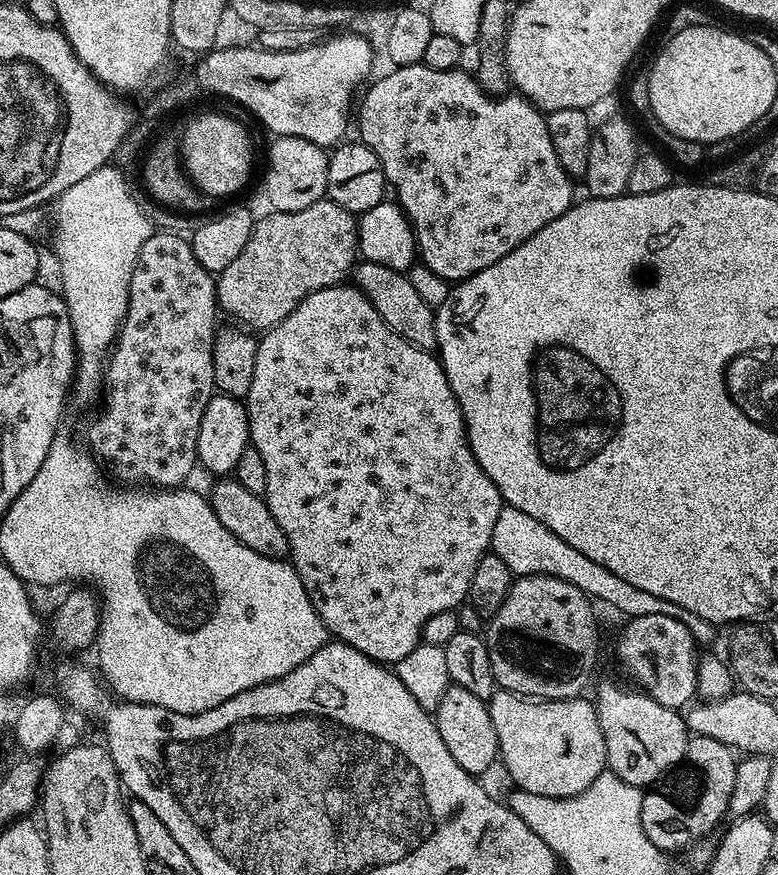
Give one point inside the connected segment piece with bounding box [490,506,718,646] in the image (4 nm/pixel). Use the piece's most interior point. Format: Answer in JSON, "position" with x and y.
{"position":[530,549]}

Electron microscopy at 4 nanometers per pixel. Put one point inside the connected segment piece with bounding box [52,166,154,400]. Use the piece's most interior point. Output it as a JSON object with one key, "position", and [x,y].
{"position":[100,227]}

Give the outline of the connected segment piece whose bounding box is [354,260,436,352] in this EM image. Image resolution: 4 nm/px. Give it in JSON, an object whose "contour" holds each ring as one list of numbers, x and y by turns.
{"contour":[[364,260,357,263,354,269,354,284,360,292,378,310,382,322,390,326,406,342,418,346,422,350,432,352,436,346,436,314,426,300,418,294,411,285,411,278,408,274,398,270,390,270,390,266,382,266,382,262,370,262]]}

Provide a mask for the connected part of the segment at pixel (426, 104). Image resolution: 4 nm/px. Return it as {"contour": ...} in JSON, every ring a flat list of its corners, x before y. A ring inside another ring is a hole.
{"contour":[[421,62,393,67,390,71,392,72,386,73,381,80,373,79,367,85,369,88,368,93,364,96,364,101,361,104,359,101,360,136,358,136,358,140,370,150,374,150,384,171,387,187,391,191,392,188,396,191,395,199,404,209,405,216,408,217,412,229,416,232,419,259,434,274,438,274,439,278,449,282,459,282,478,274,478,270,486,270,486,266,494,266,494,262,498,262,498,258,506,258,506,254,510,254,510,250,522,246,522,242,526,242,531,236,538,234,538,230,542,230,542,226,554,222,554,218,566,214,566,210,572,207,574,203,573,177,569,176,567,170,562,166,562,162,558,162,558,154,554,154,554,142,550,142,550,130,545,113,529,102,527,98,519,94,490,96,480,87,471,71,464,72,465,70,460,68,430,70,430,66]]}

